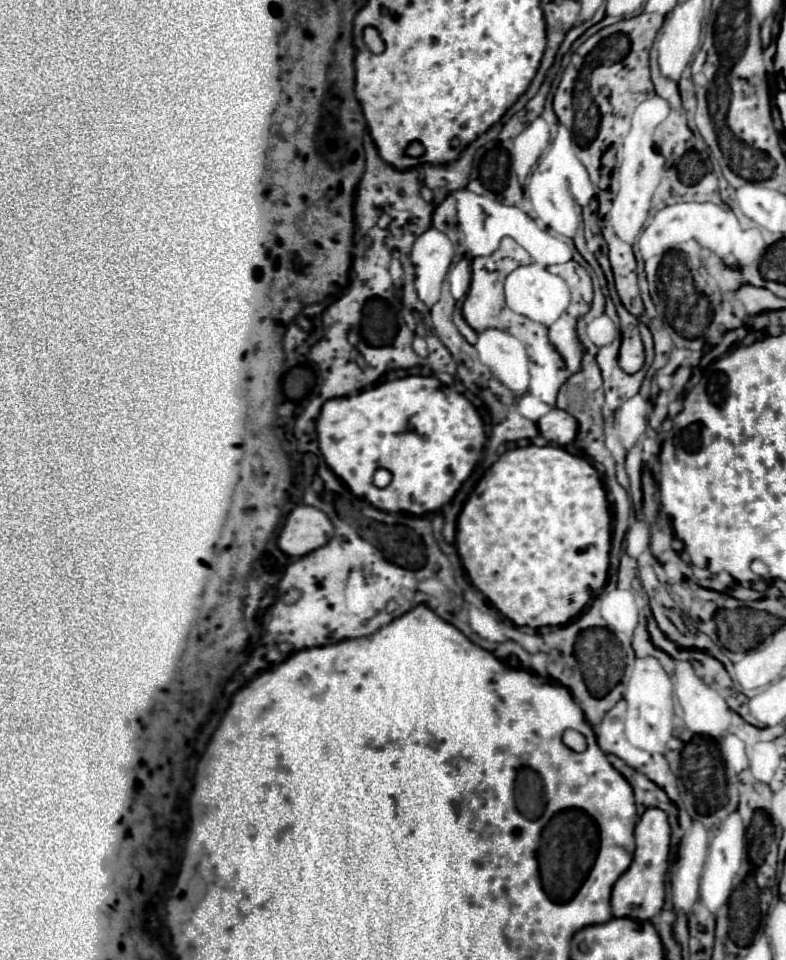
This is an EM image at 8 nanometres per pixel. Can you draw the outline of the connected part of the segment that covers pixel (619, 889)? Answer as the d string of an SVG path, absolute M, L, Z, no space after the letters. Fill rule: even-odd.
M656 807L646 809L646 813L636 823L634 837L636 837L634 861L612 889L612 915L650 921L654 915L660 913L664 905L664 875L668 869L668 845L670 845L668 815Z

